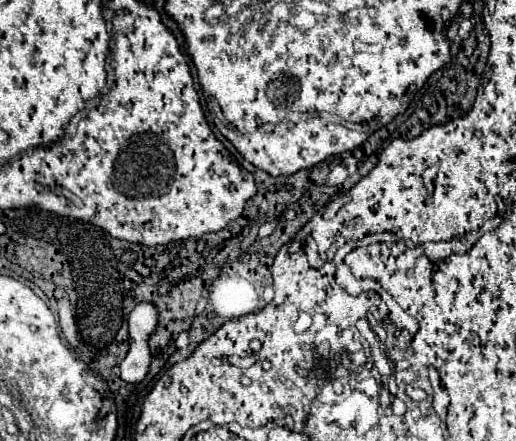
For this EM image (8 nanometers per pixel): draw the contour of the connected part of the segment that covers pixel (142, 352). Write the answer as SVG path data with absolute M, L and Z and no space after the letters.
M138 304L128 318L129 351L119 365L119 376L125 382L138 384L148 374L150 350L148 338L156 328L156 308L152 304Z

